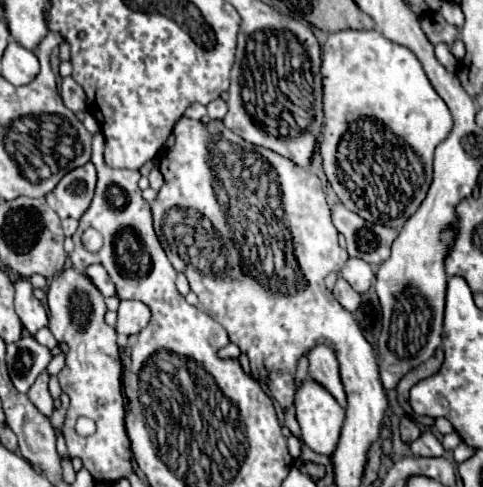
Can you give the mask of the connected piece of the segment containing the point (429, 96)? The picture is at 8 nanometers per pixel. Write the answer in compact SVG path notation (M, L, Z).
M338 31L322 47L322 109L324 127L318 137L322 169L338 199L368 223L402 229L416 213L432 183L432 157L438 143L452 131L452 115L440 95L430 87L416 55L382 37L378 31Z

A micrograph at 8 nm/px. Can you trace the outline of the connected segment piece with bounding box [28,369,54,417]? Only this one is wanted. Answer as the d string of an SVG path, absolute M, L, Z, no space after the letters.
M44 369L40 375L38 375L38 379L34 381L34 385L30 387L30 391L28 391L28 397L30 397L30 401L38 407L38 411L42 411L46 417L50 417L52 415L52 409L54 409L54 405L52 405L52 395L50 395L50 391L48 391L48 379L50 379L50 375L48 375L48 371Z

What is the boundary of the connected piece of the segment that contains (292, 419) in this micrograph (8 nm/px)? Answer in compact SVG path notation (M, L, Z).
M292 409L284 410L284 424L293 435L301 440L301 431L295 413Z

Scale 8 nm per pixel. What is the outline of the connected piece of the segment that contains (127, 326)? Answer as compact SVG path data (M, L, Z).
M124 299L118 307L118 323L116 331L122 335L134 335L142 331L150 321L150 309L142 301Z

